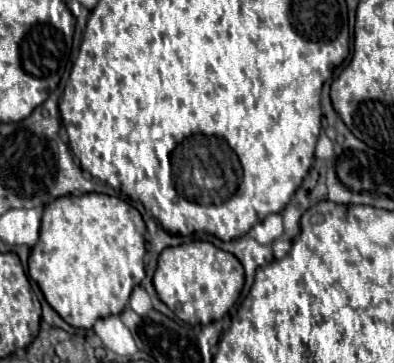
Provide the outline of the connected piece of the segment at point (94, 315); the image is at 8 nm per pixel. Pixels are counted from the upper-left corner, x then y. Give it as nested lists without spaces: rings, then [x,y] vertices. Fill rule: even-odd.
[[[85,193],[85,195],[65,195],[53,199],[41,217],[39,243],[31,249],[29,275],[37,281],[47,303],[73,327],[91,329],[99,317],[117,315],[125,309],[131,289],[145,277],[143,257],[145,257],[145,223],[135,207],[119,197]]]

